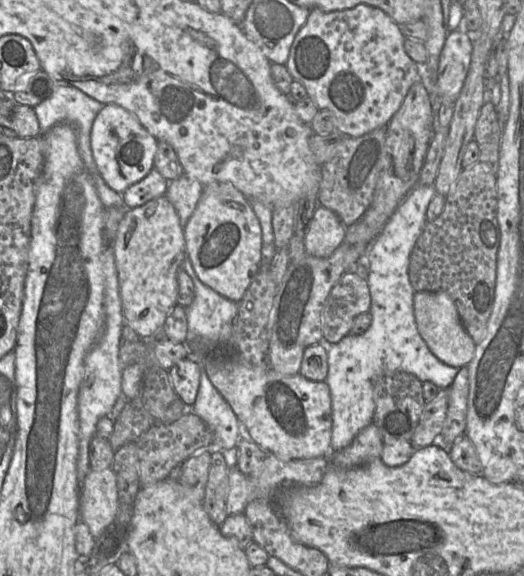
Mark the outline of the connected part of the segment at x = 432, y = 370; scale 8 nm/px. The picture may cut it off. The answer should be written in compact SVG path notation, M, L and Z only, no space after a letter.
M416 185L367 250L365 264L371 298L371 325L360 335L349 334L338 343L329 345L327 351L328 372L325 382L331 395L331 451L349 446L364 427L373 423L376 376L407 372L421 382L429 381L439 389L449 389L458 373L459 369L440 361L420 336L413 309L415 292L408 276L410 254L425 228L426 211L436 194L433 185Z

